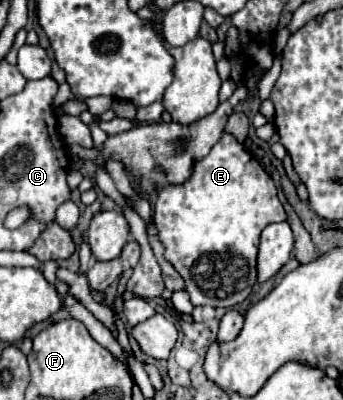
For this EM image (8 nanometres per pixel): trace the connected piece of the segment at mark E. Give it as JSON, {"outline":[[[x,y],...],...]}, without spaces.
{"outline":[[[223,133],[211,153],[193,163],[191,177],[181,185],[165,185],[155,203],[155,225],[165,247],[165,257],[173,263],[185,281],[185,291],[193,305],[211,305],[231,309],[245,301],[257,283],[257,247],[259,235],[269,223],[285,221],[287,215],[277,197],[273,179],[255,157],[229,133]]]}

